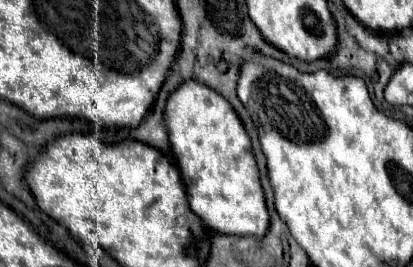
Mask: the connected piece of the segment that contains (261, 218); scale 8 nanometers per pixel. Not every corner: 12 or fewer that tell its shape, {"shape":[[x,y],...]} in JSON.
{"shape":[[198,80],[164,126],[192,212],[212,230],[270,226],[250,138]]}

